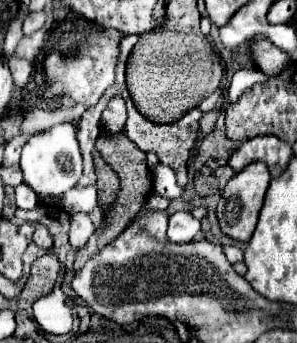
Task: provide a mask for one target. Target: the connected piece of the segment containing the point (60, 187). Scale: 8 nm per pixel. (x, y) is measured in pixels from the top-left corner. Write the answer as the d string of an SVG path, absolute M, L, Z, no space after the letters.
M66 122L66 124L56 124L48 130L32 134L22 148L20 168L24 174L24 182L40 196L40 200L50 200L54 196L62 196L64 192L74 188L78 178L82 176L82 154L78 148L78 126Z

